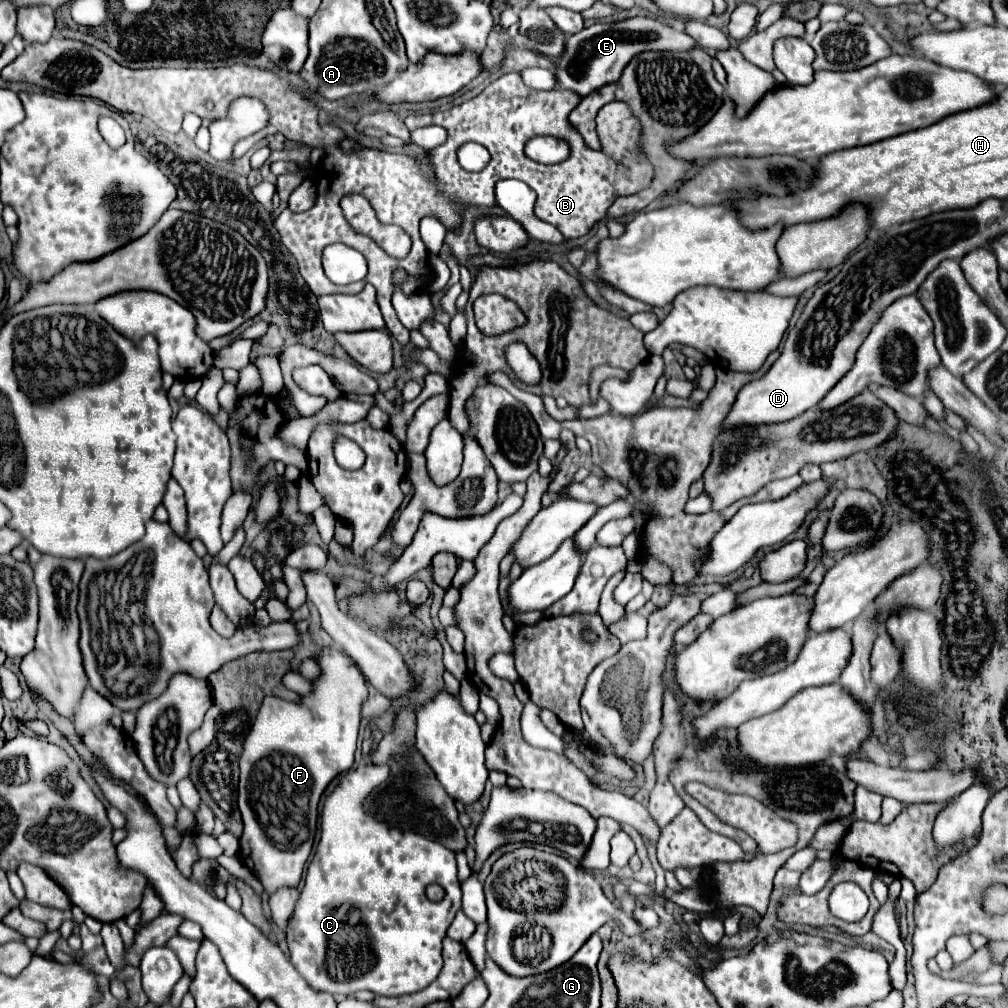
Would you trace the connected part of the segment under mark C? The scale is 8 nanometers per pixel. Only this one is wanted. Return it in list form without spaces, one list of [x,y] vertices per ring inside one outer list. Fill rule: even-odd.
[[[382,764],[382,766],[360,766],[356,770],[350,770],[342,776],[342,780],[338,782],[338,786],[332,790],[330,796],[326,796],[324,808],[322,808],[322,838],[320,844],[316,848],[316,854],[308,866],[308,874],[304,880],[304,888],[300,892],[300,900],[296,904],[296,912],[292,914],[292,920],[288,924],[286,930],[286,940],[288,940],[288,948],[290,948],[290,960],[294,964],[294,968],[304,976],[304,980],[308,980],[308,984],[312,984],[312,988],[316,990],[324,990],[328,994],[354,994],[358,990],[370,990],[376,996],[400,996],[400,994],[412,994],[418,990],[424,990],[426,986],[430,986],[440,970],[442,970],[442,940],[446,936],[446,930],[454,918],[454,914],[460,908],[460,882],[456,878],[456,854],[448,848],[444,848],[442,844],[436,844],[436,840],[430,840],[426,836],[417,833],[416,830],[404,830],[399,826],[391,825],[387,822],[376,822],[372,818],[368,818],[362,812],[362,800],[366,794],[370,794],[378,784],[382,784],[386,778],[390,776],[390,766]],[[428,884],[440,884],[444,888],[444,898],[440,902],[432,902],[426,896],[426,886]]]

